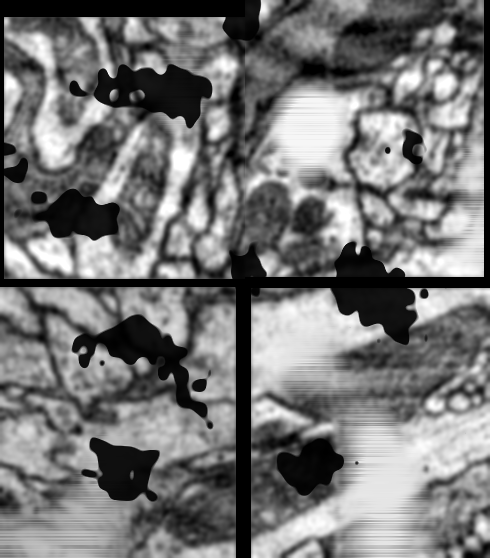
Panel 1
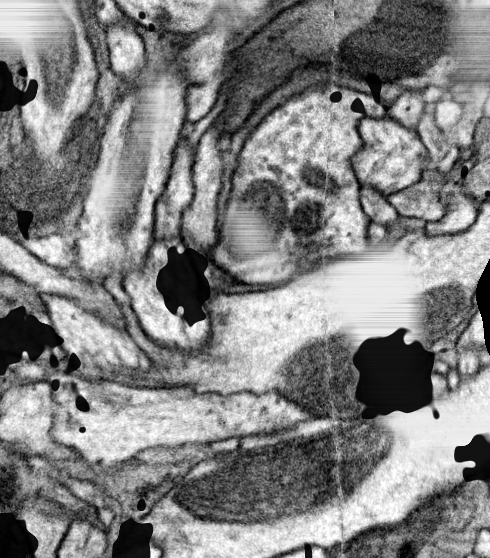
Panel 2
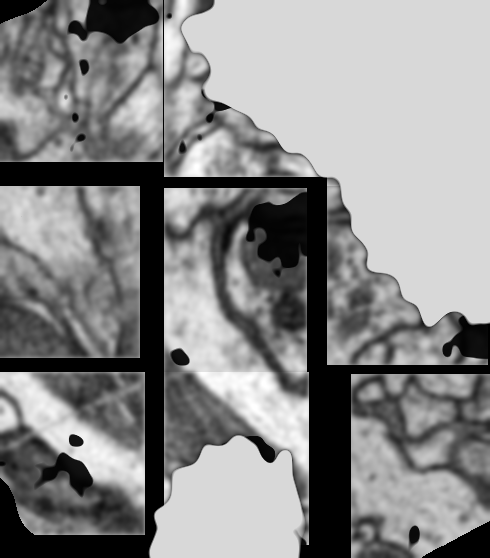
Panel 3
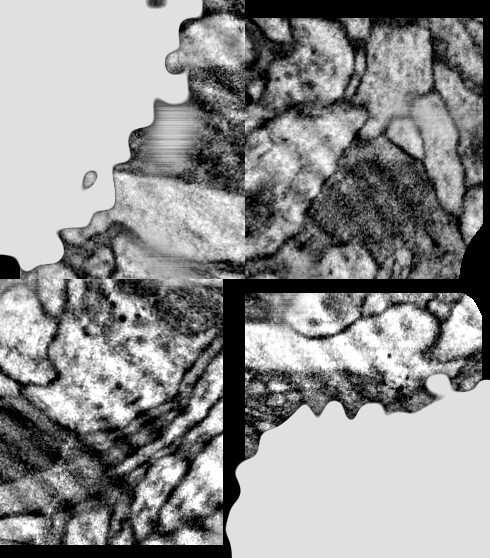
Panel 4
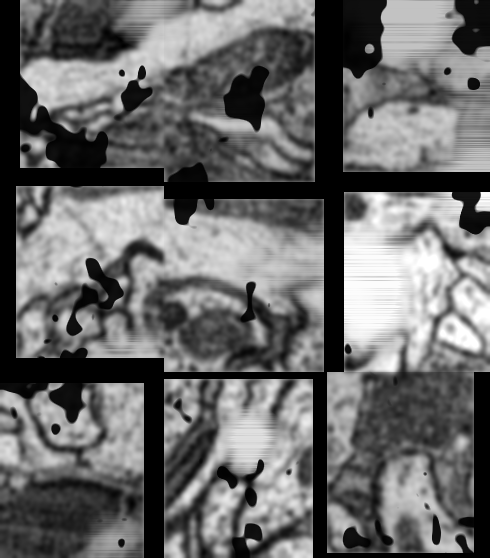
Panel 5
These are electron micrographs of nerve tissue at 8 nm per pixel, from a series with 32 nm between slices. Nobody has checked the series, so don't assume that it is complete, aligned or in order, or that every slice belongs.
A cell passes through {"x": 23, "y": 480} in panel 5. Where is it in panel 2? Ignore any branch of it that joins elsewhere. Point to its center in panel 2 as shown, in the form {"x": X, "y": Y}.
{"x": 439, "y": 74}

